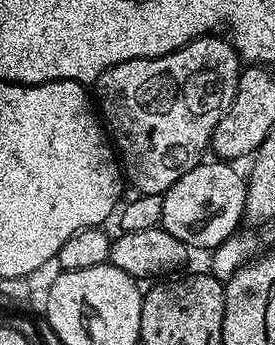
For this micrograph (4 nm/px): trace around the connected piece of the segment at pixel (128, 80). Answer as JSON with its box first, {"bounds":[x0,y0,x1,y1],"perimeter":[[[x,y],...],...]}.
{"bounds":[93,34,240,196],"perimeter":[[[208,34],[180,43],[164,56],[126,60],[102,72],[94,82],[93,96],[126,183],[137,186],[142,195],[162,196],[173,182],[177,182],[177,178],[181,178],[181,174],[189,174],[189,170],[196,168],[206,157],[203,155],[208,155],[213,130],[235,98],[240,71],[239,53],[230,39]]]}

